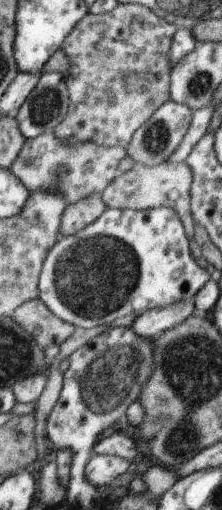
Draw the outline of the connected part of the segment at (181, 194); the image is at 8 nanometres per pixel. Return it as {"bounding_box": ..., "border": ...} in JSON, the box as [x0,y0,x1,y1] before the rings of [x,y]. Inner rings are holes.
{"bounding_box":[102,161,194,240],"border":[[[186,161],[183,163],[165,162],[155,167],[145,168],[135,165],[125,173],[118,174],[102,191],[103,201],[107,208],[145,210],[158,207],[169,207],[181,216],[183,227],[190,240],[194,240],[194,218],[190,209],[190,187],[192,171]]]}

